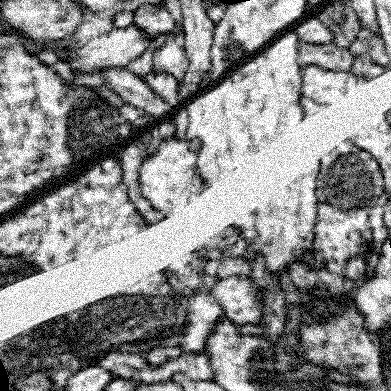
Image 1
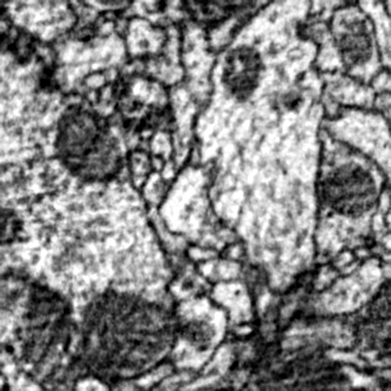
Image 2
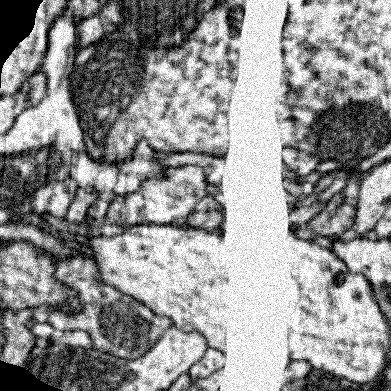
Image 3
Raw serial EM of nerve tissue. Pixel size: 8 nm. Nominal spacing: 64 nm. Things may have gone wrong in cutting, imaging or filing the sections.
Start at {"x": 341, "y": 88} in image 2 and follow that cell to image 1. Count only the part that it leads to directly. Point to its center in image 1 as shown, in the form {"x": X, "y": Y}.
{"x": 329, "y": 56}

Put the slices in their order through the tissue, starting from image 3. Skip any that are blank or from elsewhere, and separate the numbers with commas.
3, 1, 2

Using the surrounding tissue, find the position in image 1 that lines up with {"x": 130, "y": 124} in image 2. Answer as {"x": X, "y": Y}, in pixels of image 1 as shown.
{"x": 136, "y": 118}

